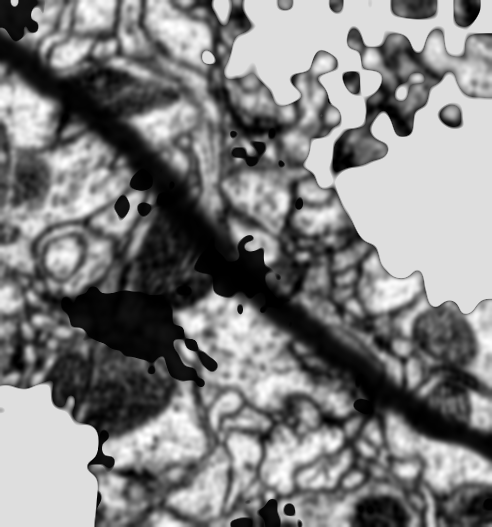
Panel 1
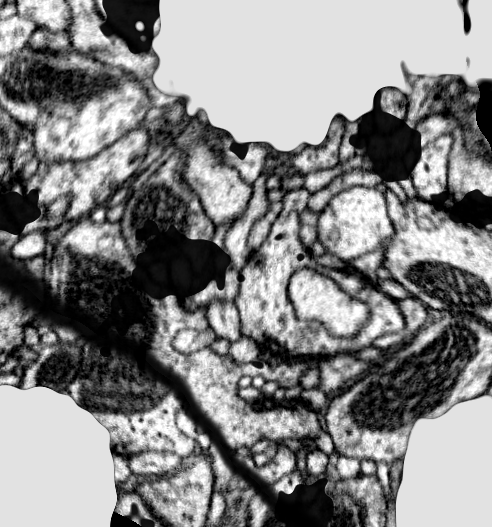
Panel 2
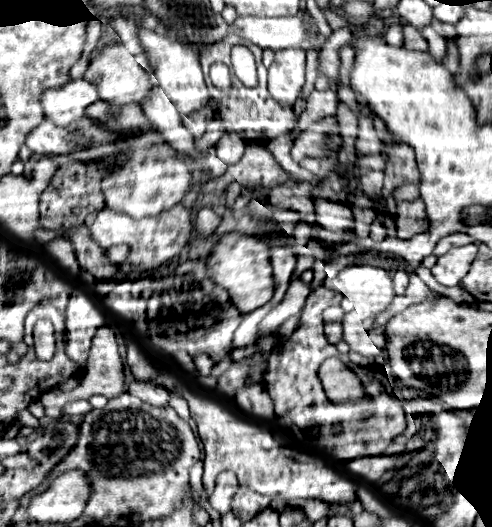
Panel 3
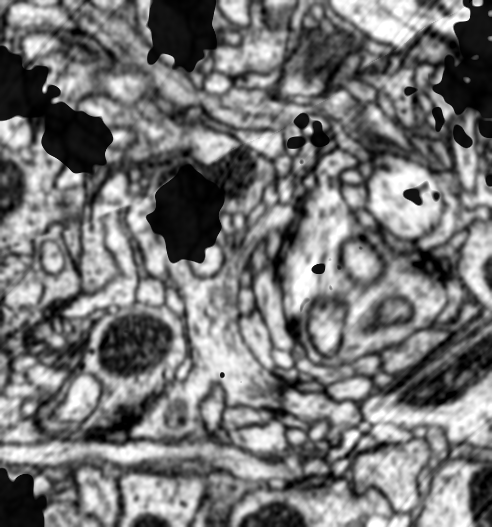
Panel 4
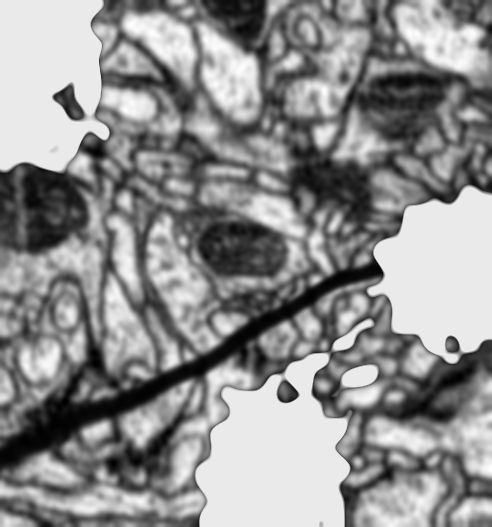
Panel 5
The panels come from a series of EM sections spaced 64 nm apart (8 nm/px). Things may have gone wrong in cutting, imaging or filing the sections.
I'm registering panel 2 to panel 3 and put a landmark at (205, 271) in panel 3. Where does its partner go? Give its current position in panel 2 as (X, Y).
(173, 176)

